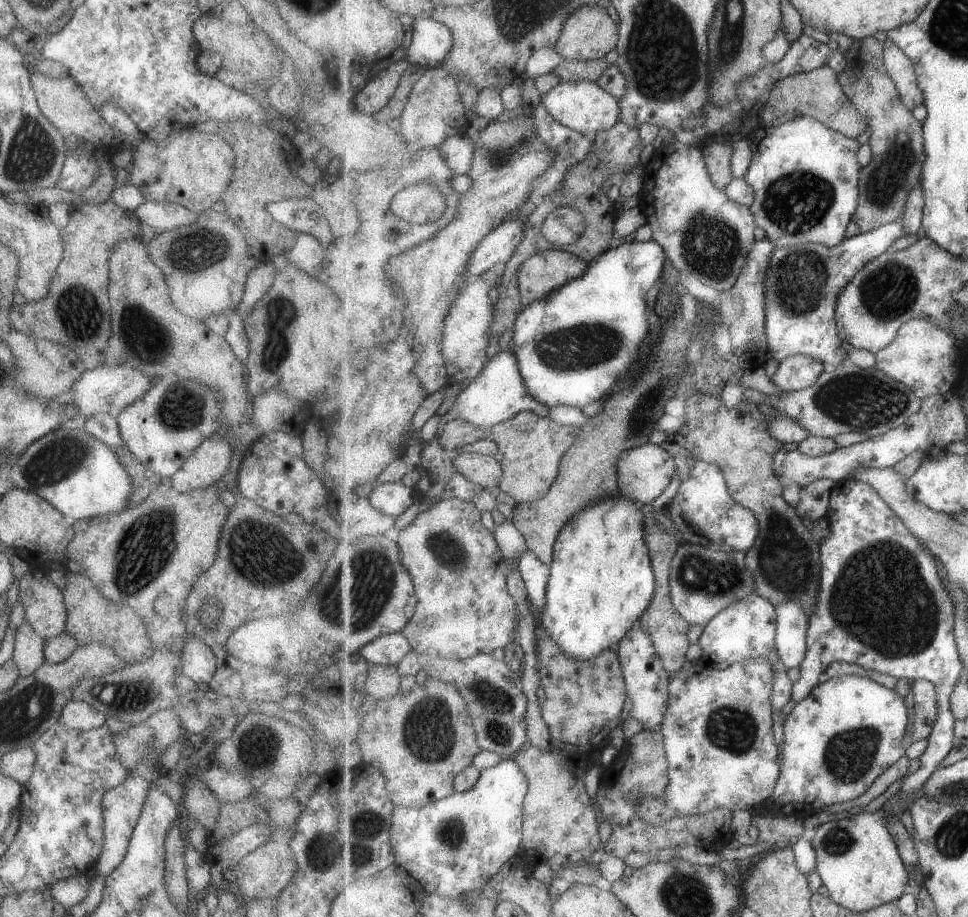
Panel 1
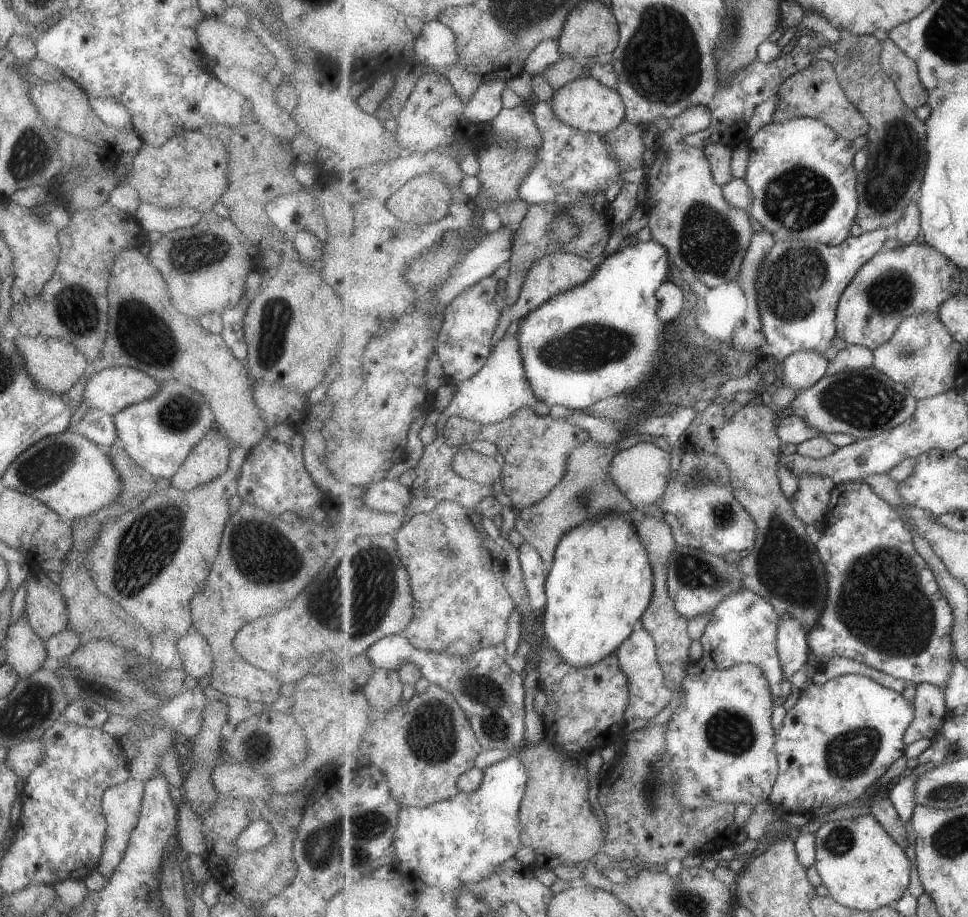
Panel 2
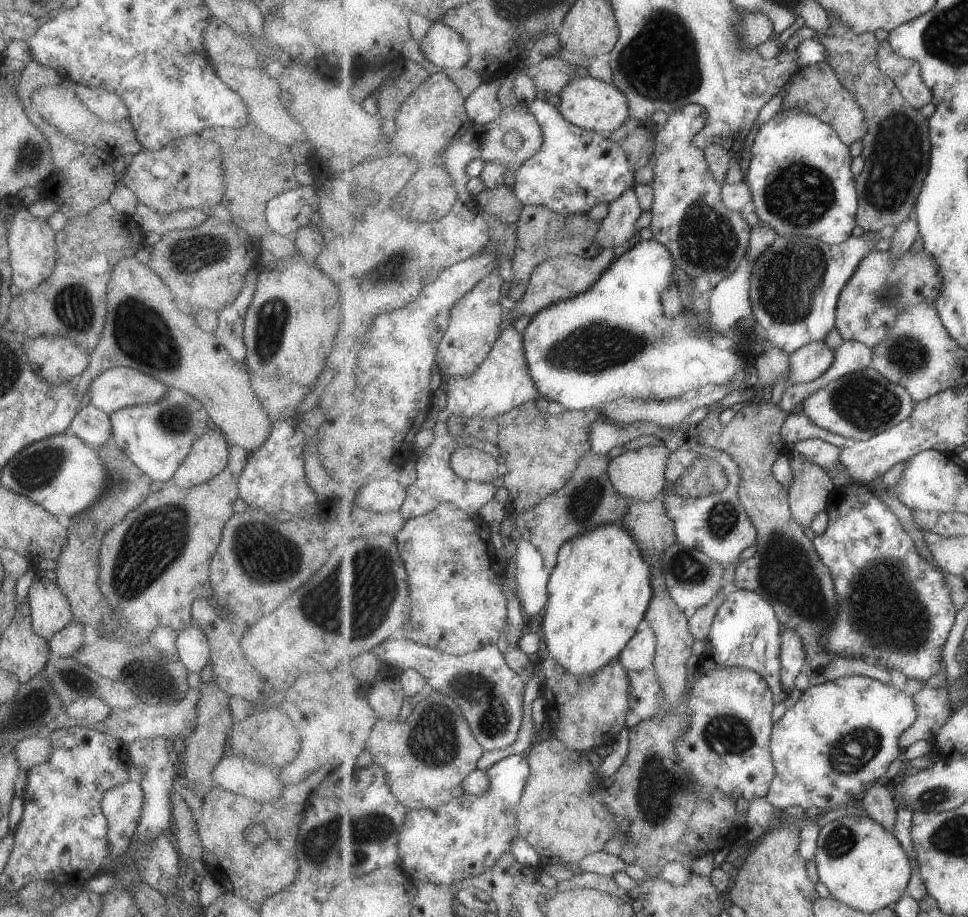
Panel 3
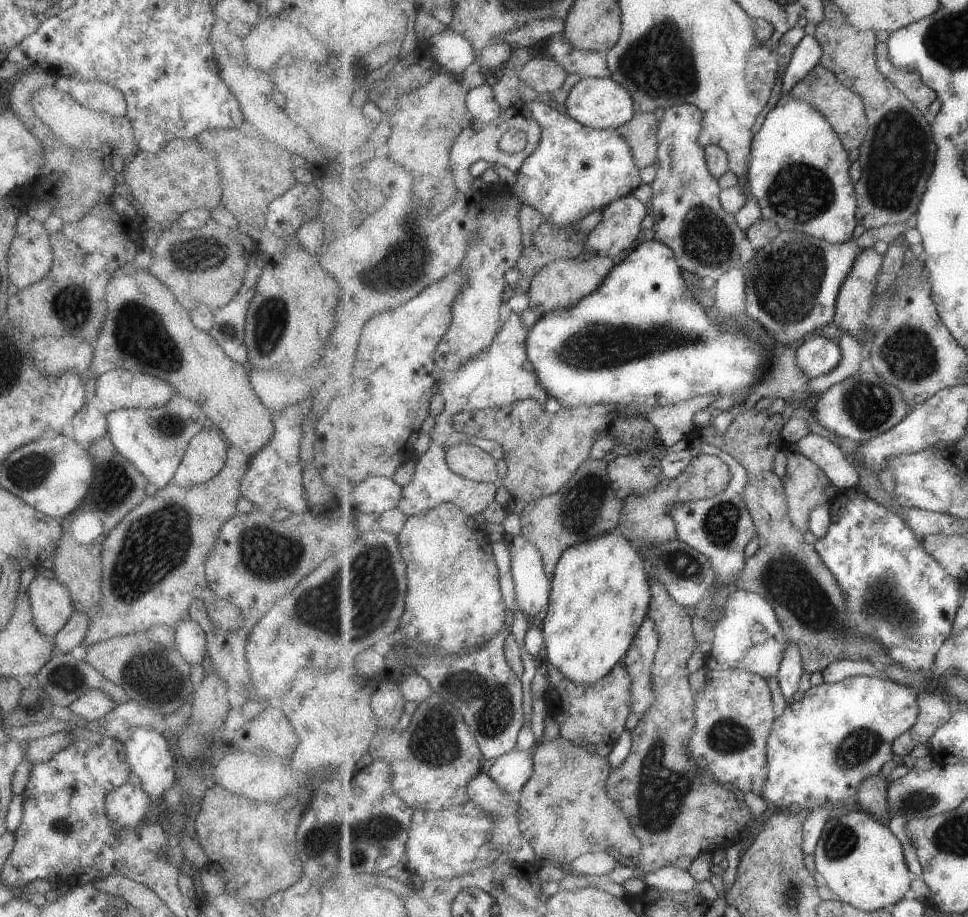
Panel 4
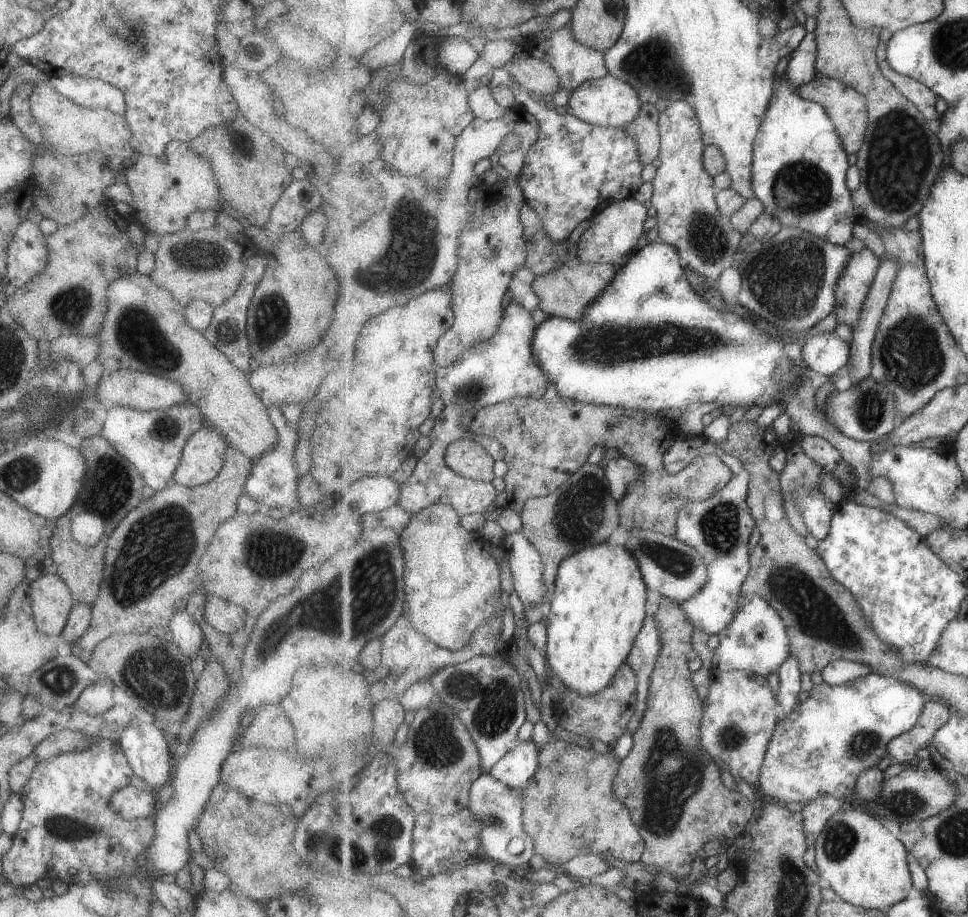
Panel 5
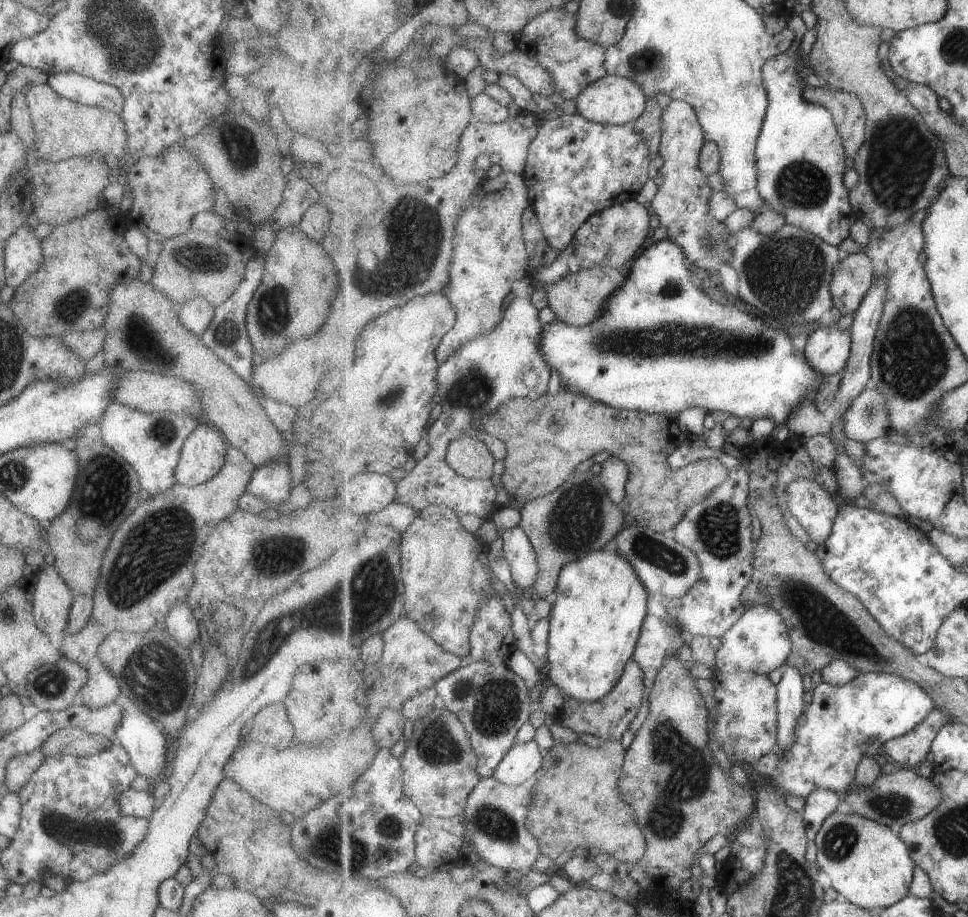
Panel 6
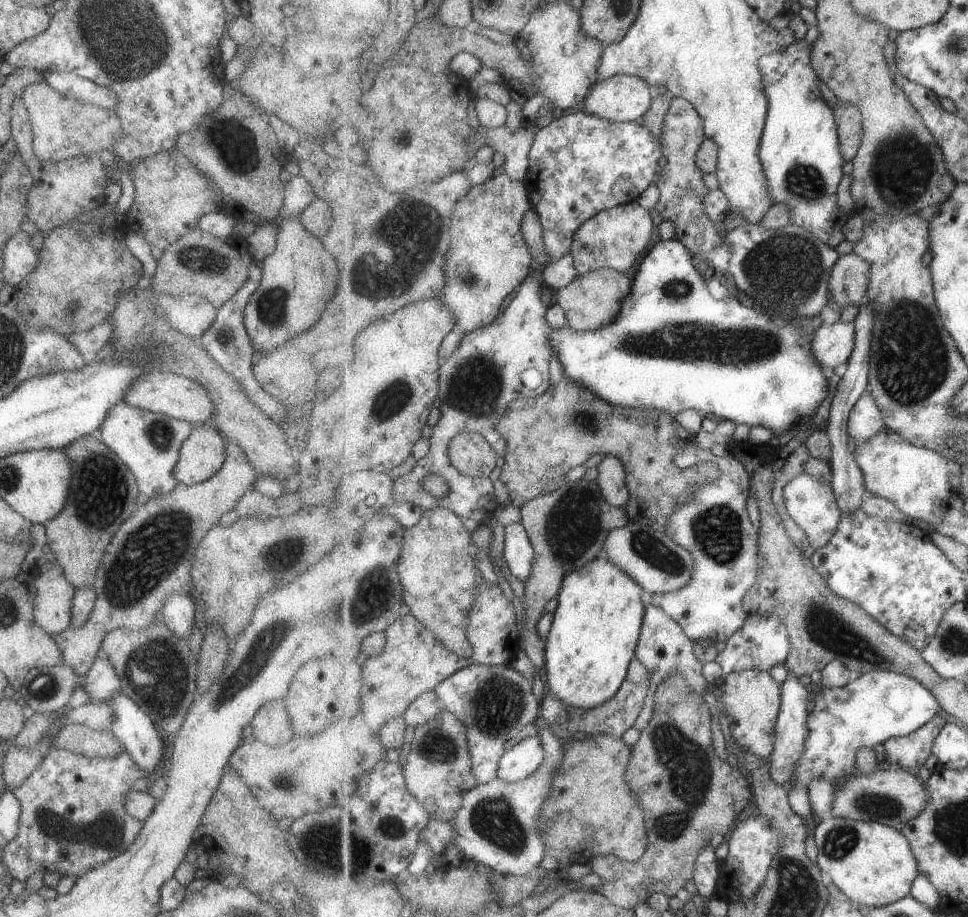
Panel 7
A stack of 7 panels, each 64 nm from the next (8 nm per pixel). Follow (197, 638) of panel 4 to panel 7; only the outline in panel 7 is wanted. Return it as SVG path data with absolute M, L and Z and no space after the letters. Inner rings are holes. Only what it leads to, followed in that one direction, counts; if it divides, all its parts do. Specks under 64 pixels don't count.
M179 592L170 593L164 599L160 611L163 614L164 626L175 634L175 637L186 640L194 624L194 606L191 596Z

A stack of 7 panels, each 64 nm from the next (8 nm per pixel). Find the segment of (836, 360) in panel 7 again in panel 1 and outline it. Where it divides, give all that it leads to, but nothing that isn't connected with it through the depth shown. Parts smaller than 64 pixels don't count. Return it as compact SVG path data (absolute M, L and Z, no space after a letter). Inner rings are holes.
M797 355L783 360L772 376L781 392L795 392L813 386L826 371L826 364L810 356Z

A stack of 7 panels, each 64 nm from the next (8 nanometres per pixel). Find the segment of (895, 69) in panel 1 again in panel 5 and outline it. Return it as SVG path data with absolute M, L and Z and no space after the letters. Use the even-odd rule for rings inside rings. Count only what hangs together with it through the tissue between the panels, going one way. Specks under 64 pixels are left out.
M888 41L880 43L878 49L878 59L884 75L909 99L929 121L941 121L942 114L937 112L937 100L939 95L926 84L907 76L905 72L899 74L890 65L888 59Z

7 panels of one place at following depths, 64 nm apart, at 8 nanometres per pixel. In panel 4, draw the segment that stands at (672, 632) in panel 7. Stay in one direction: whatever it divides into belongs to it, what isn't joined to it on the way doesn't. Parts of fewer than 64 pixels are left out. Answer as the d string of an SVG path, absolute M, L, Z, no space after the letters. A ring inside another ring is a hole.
M646 618L641 625L631 649L621 662L627 667L633 679L633 700L631 715L628 718L628 730L637 728L639 721L651 710L657 696L653 688L652 668L659 649L659 633L655 622Z

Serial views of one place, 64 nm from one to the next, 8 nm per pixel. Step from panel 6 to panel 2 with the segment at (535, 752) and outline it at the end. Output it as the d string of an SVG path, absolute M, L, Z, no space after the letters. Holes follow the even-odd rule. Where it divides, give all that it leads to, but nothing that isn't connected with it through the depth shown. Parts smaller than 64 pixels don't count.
M514 753L501 762L485 768L484 773L483 786L473 793L460 791L457 796L424 809L402 807L399 810L399 824L394 835L396 839L394 865L399 872L412 879L421 880L426 886L441 888L444 893L451 894L453 890L463 890L463 888L466 890L471 884L489 878L503 862L516 856L522 845L520 810L528 789L527 766L521 762L518 753Z

